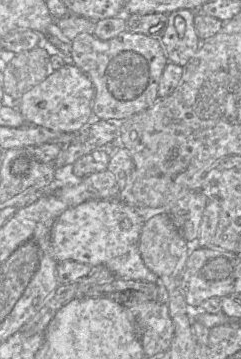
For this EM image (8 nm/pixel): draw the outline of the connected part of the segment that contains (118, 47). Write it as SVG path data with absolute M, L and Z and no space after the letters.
M125 30L109 40L100 40L91 32L80 33L71 42L71 63L92 82L94 119L120 123L159 99L159 81L168 59L158 39Z

